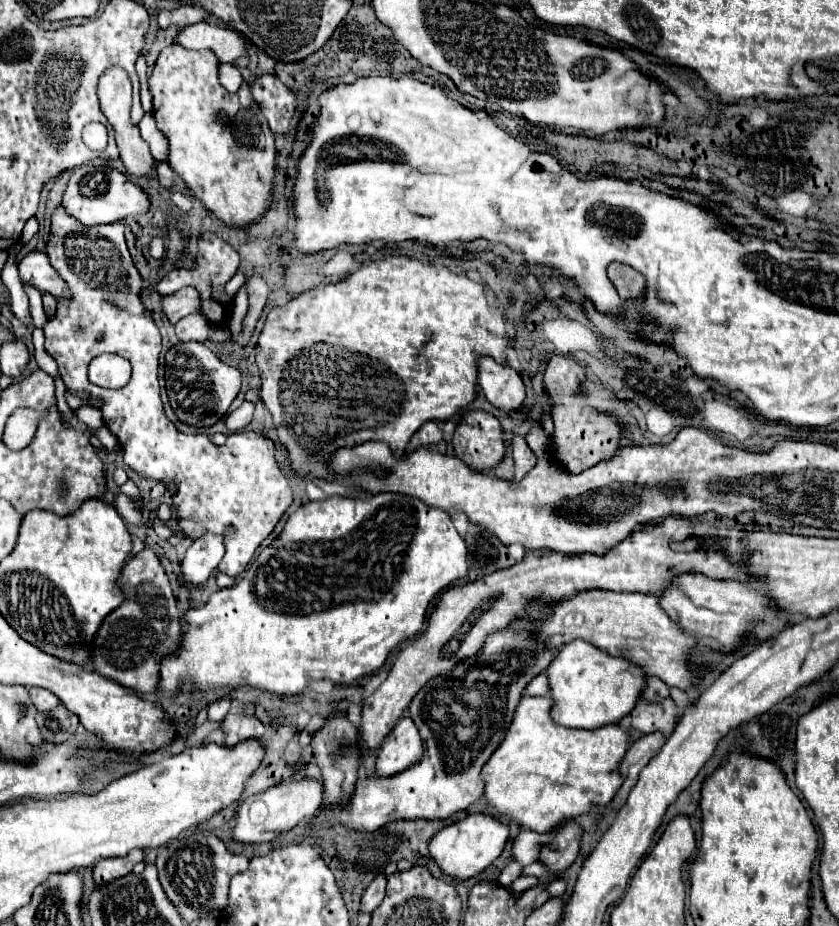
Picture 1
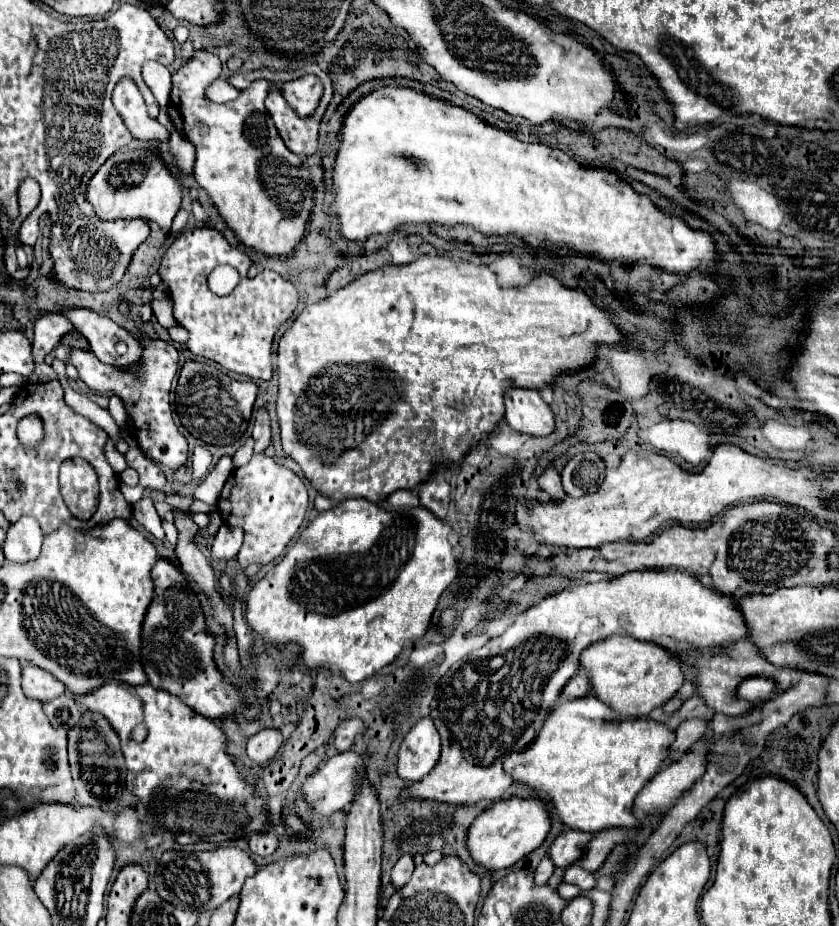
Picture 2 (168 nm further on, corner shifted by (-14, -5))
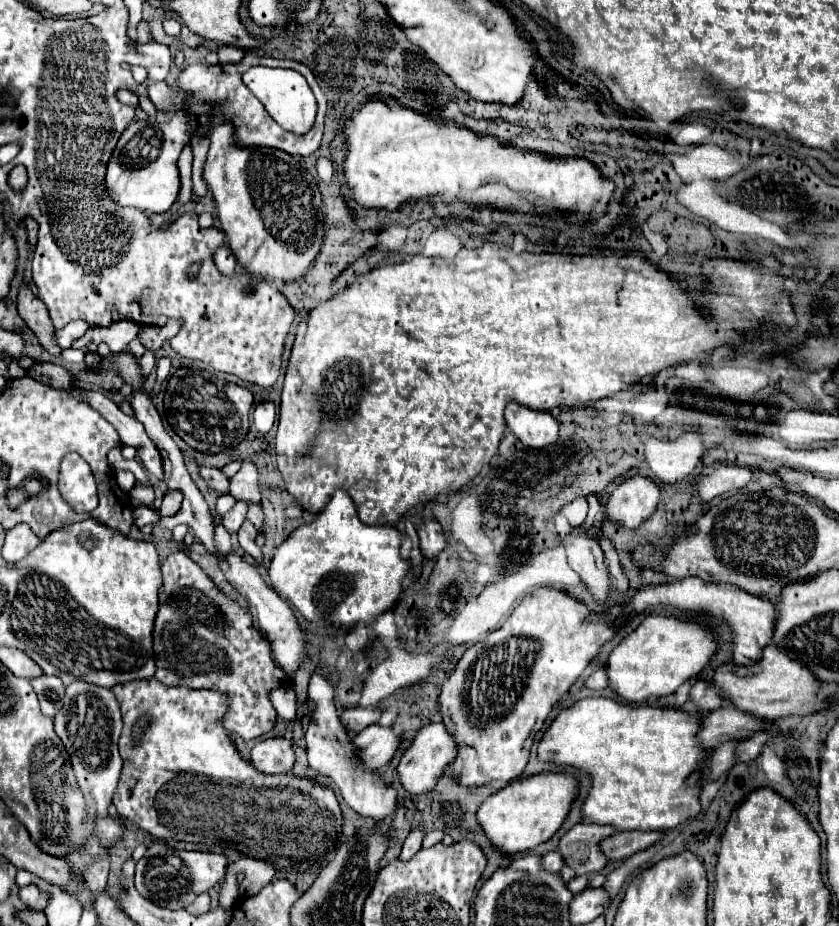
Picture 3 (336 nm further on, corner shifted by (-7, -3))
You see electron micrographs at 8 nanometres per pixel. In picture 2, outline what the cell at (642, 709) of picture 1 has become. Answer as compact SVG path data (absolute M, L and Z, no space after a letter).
M691 696L681 706L681 720L689 720L689 718L711 720L713 716L715 716L715 712L711 712L711 708L707 708L707 704L703 704L703 700L699 700L699 696Z

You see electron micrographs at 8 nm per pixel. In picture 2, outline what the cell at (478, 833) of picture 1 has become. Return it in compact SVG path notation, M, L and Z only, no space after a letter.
M539 796L497 800L477 816L467 834L467 848L473 860L487 870L509 868L529 852L537 850L551 830L551 816Z

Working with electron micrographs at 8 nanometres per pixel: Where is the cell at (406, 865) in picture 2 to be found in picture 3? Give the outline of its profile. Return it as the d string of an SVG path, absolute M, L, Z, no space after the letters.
M412 830L412 834L408 834L408 838L406 838L404 844L402 844L400 860L410 860L410 858L422 848L422 838L424 838L424 832Z

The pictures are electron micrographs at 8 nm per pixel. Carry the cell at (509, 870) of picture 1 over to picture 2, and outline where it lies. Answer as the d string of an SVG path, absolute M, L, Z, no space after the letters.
M545 856L545 858L541 860L541 864L537 866L537 870L535 870L535 884L547 884L547 880L549 880L551 874L553 874L553 870L555 870L555 866L553 866L551 860Z

